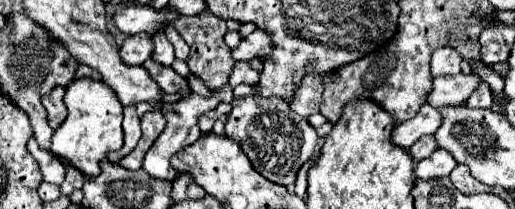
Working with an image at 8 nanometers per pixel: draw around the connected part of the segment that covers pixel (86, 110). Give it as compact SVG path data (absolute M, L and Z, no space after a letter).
M91 77L73 79L73 83L69 83L69 87L65 89L65 105L69 115L55 129L51 149L53 153L67 157L67 161L81 169L87 177L95 177L101 171L99 161L105 159L109 151L117 151L123 147L123 105L107 83L95 81Z

